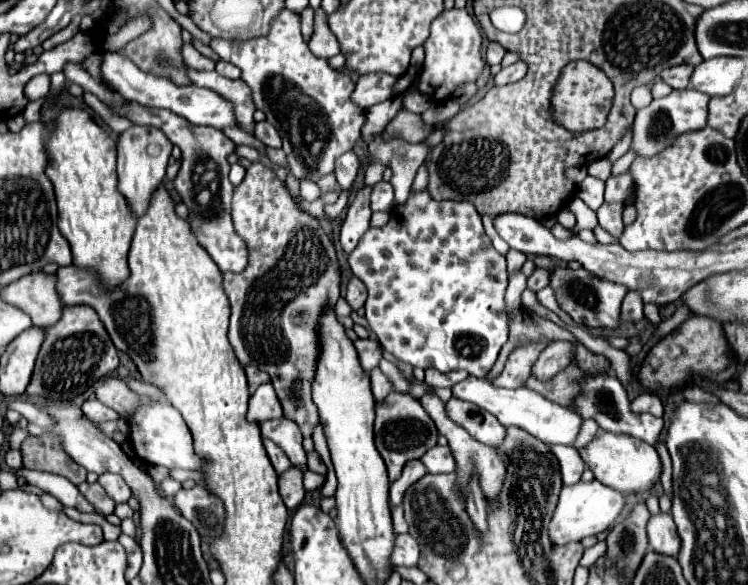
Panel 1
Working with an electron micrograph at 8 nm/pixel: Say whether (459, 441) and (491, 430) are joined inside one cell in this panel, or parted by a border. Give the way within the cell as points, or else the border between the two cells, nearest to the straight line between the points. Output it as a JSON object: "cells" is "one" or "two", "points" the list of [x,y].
{"cells":"two","points":[[445,404],[444,407],[448,419],[466,429],[476,441],[495,448]]}

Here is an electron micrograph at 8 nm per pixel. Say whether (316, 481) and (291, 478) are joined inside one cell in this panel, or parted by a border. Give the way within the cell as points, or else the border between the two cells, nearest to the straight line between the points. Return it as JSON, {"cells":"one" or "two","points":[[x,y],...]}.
{"cells":"two","points":[[303,473],[303,484],[307,492]]}

